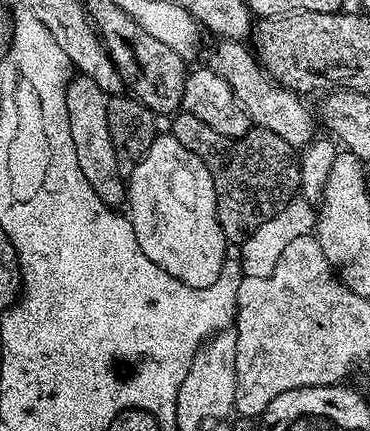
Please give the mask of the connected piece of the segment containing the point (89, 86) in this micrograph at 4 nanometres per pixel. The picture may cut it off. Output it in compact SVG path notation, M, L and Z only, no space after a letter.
M76 74L68 82L66 114L70 122L70 138L74 138L74 154L78 154L78 166L82 166L86 182L94 186L94 194L98 194L98 198L102 198L109 208L116 210L127 201L128 186L125 176L118 170L114 142L110 142L110 130L106 122L108 98L109 93L103 92L90 78Z

